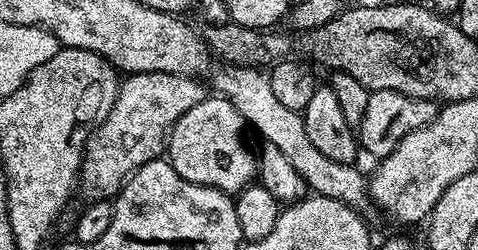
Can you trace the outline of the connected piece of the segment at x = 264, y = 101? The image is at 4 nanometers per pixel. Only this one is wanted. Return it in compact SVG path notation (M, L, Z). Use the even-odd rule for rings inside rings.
M224 63L218 64L218 66L218 69L210 71L209 79L207 78L212 92L216 96L226 97L231 103L231 107L235 107L235 111L239 111L246 126L250 130L257 129L258 138L261 141L275 143L275 147L279 147L279 151L283 151L283 155L287 157L291 167L295 167L295 171L299 171L306 186L316 196L339 199L362 215L368 214L369 208L374 208L375 202L369 195L366 174L361 174L357 170L356 164L335 163L335 159L327 159L327 155L321 154L315 148L315 143L311 143L311 139L307 139L304 116L279 103L278 97L271 89L268 76L258 66L226 65Z

